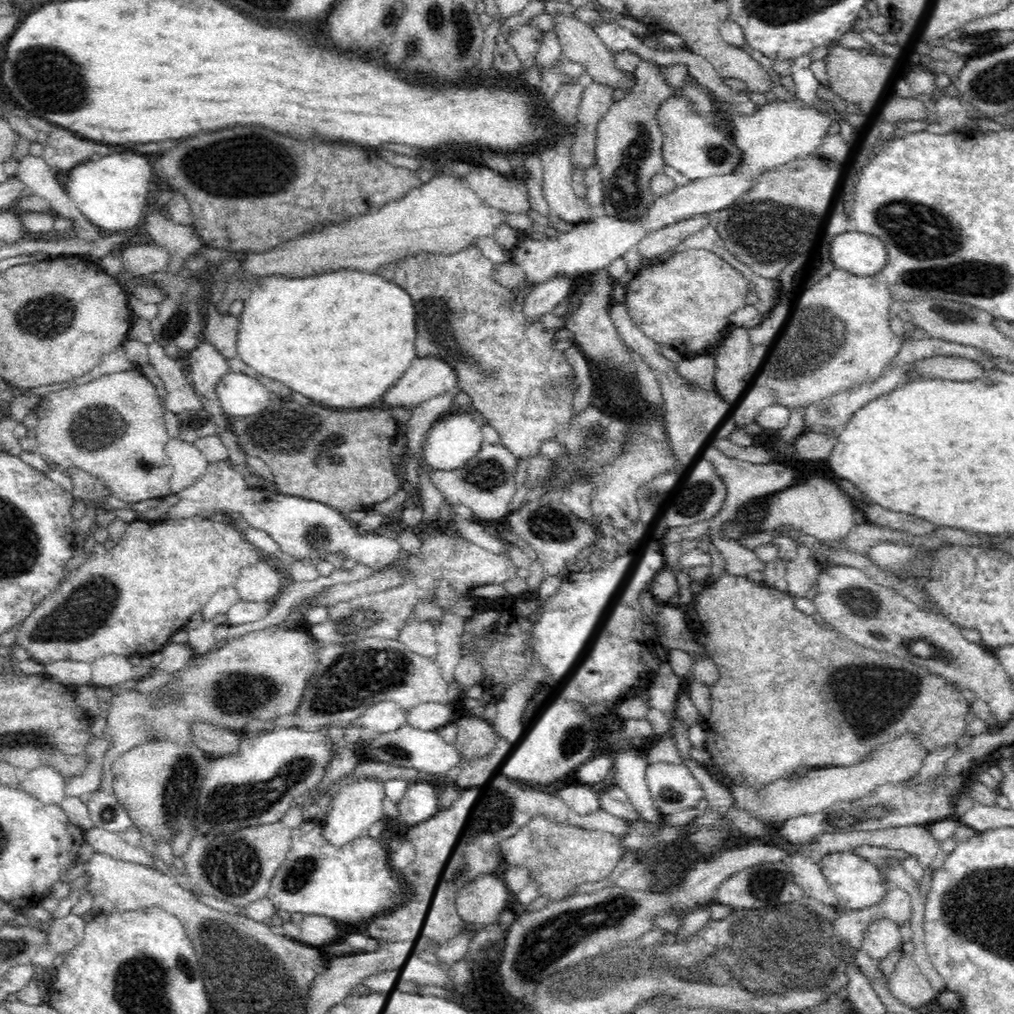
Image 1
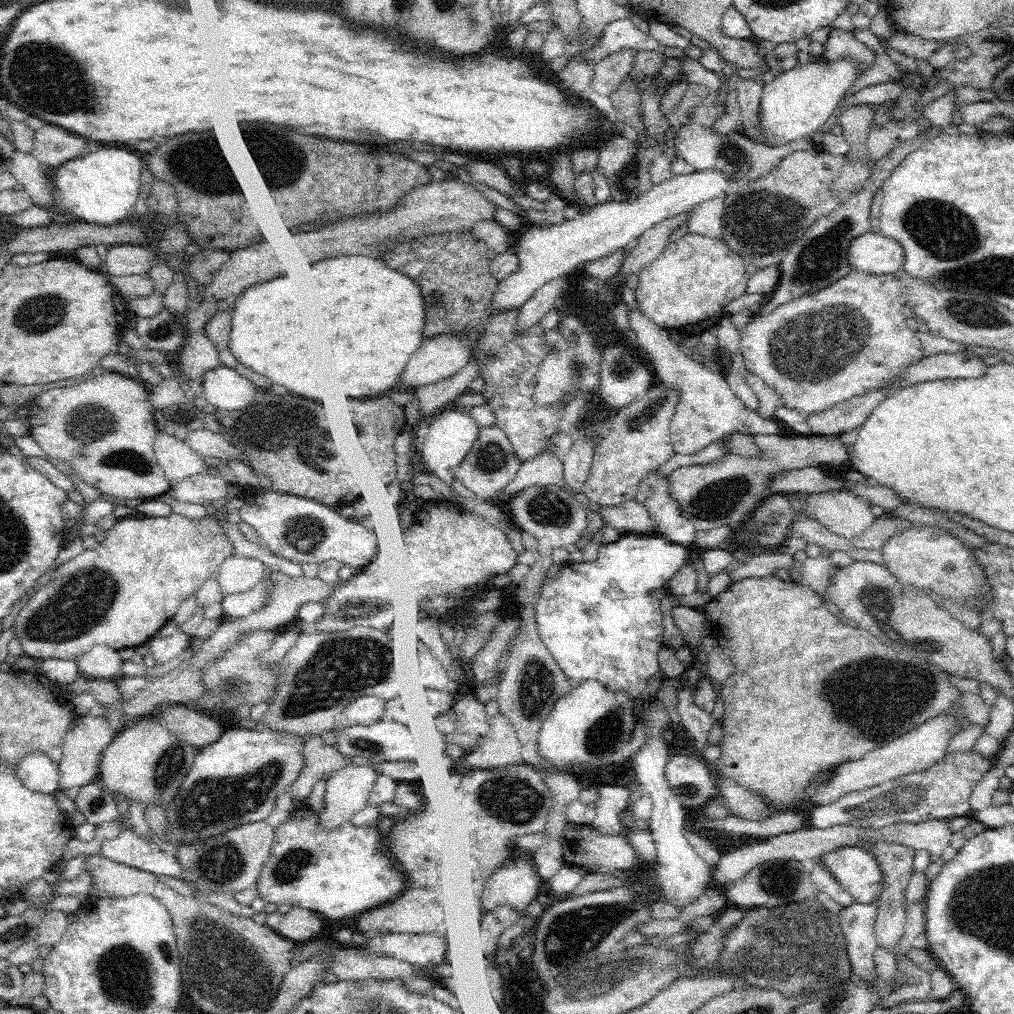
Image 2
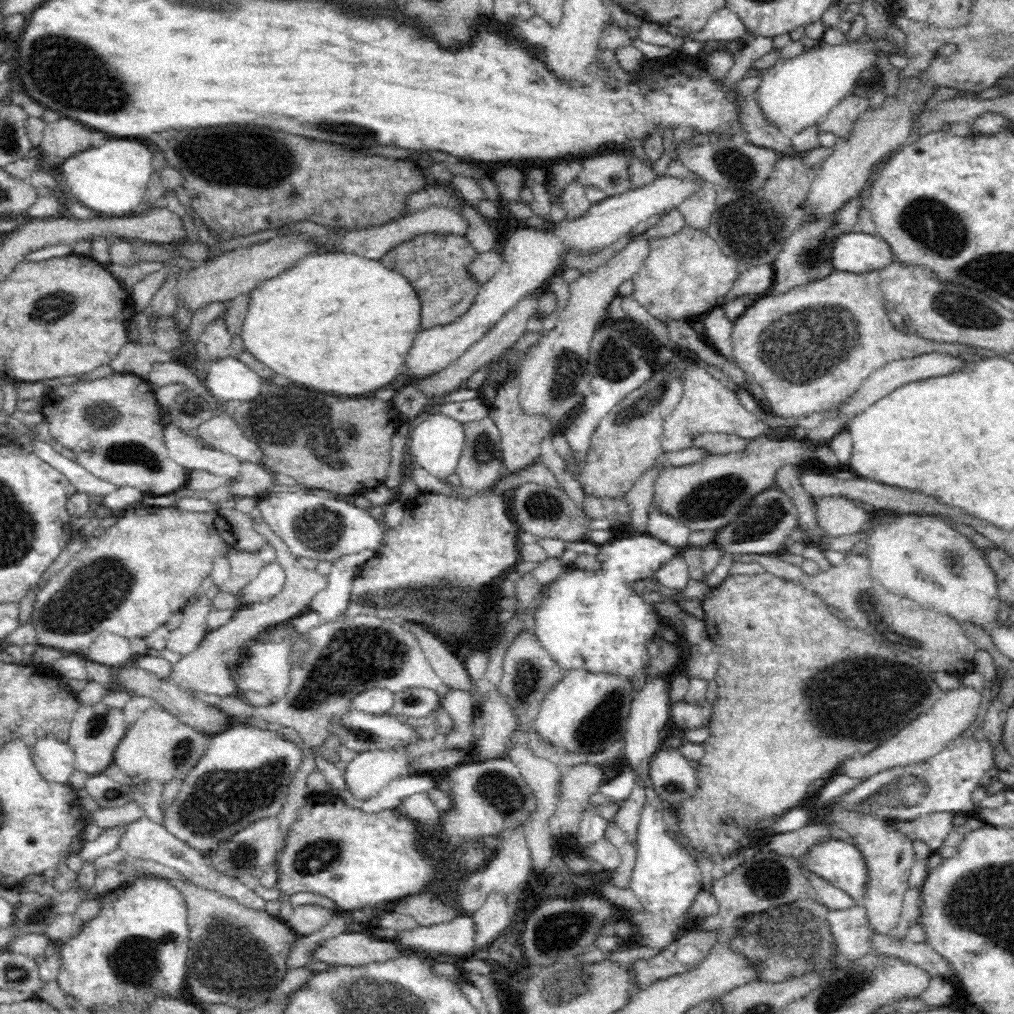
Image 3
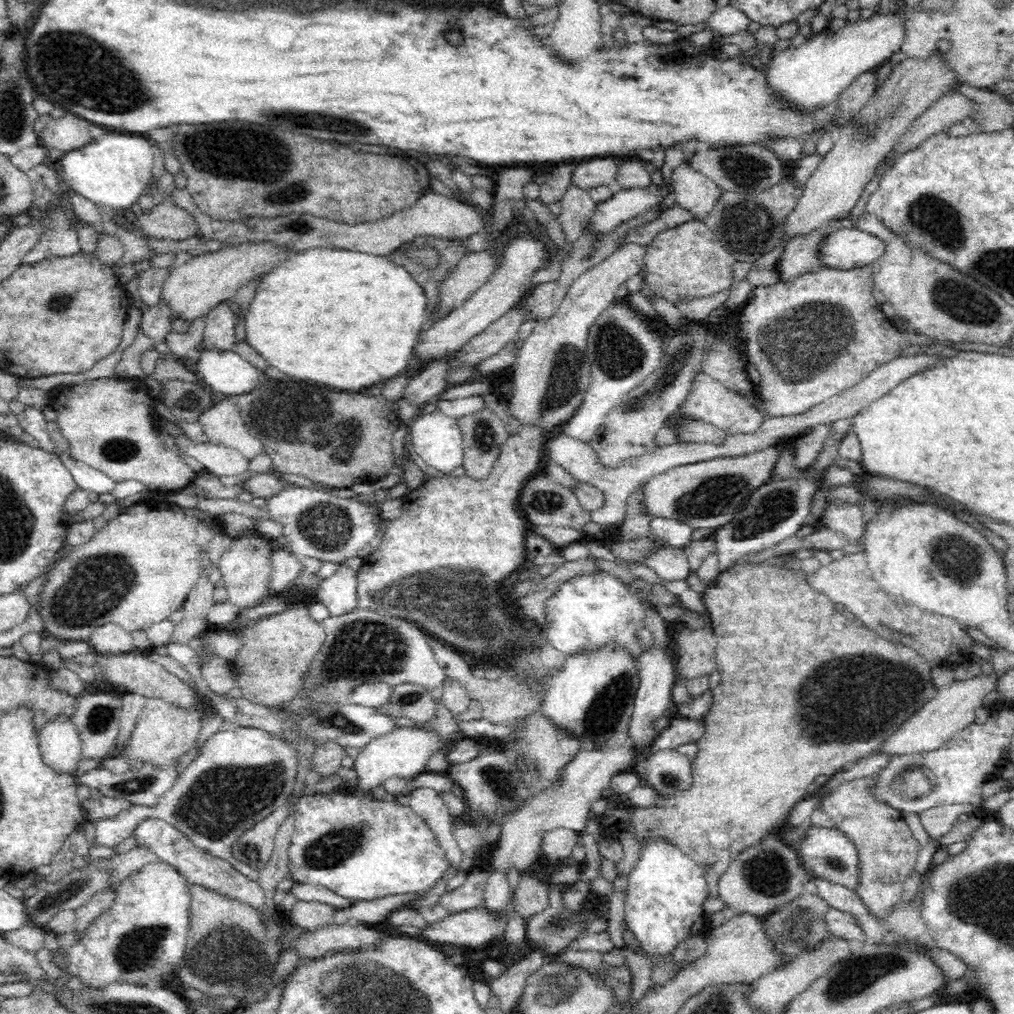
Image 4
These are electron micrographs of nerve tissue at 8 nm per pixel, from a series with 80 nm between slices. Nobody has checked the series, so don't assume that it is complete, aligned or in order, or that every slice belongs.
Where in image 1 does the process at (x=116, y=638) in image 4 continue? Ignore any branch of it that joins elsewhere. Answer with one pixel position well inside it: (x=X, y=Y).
(x=107, y=671)

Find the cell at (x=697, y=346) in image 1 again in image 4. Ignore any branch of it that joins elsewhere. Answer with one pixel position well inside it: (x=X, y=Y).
(x=686, y=262)

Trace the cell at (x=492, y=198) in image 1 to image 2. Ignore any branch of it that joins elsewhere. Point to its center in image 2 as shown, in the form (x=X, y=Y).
(x=483, y=171)

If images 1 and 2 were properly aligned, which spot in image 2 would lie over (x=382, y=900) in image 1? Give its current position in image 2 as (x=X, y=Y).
(x=362, y=898)

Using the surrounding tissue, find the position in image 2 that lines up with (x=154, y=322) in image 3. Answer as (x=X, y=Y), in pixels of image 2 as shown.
(x=146, y=324)

